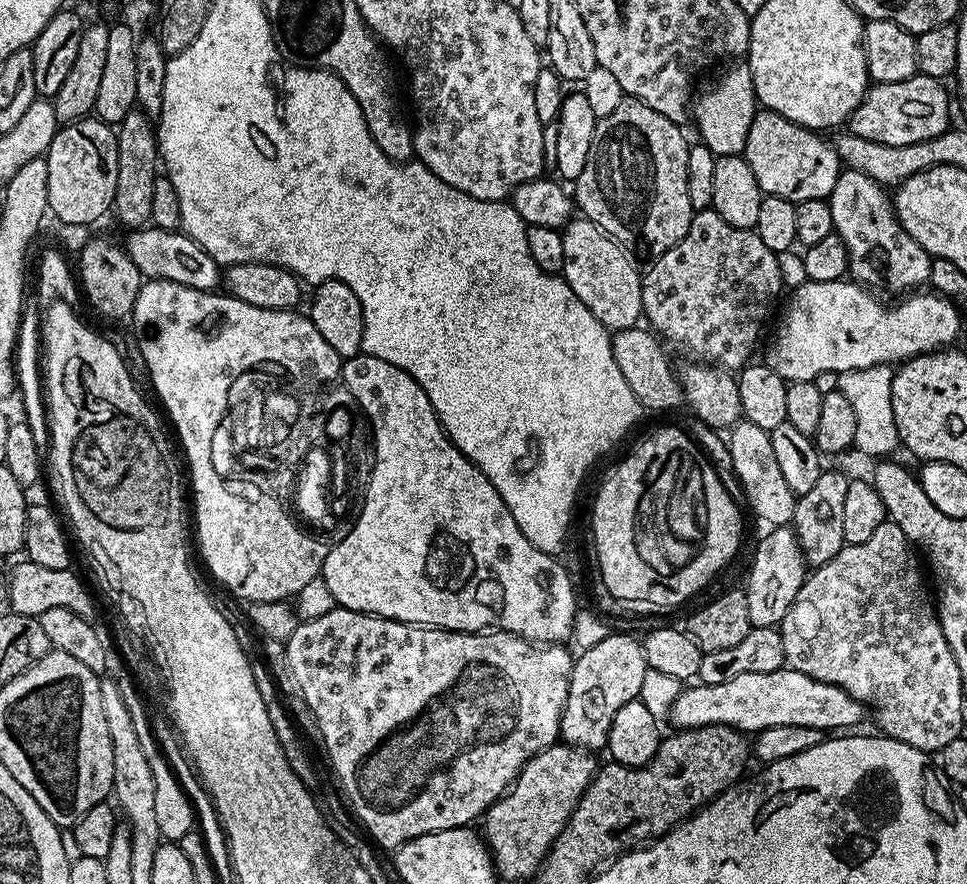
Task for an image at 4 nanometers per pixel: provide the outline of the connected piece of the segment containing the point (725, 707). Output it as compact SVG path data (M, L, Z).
M782 667L769 672L747 672L738 674L738 678L730 678L730 682L718 682L717 684L693 683L684 686L669 710L667 719L672 720L672 728L697 728L698 726L730 726L745 734L755 734L766 730L770 726L810 726L825 730L852 730L855 724L860 724L866 716L865 705L860 704L846 690L834 686L830 682L818 682L806 674L790 667Z

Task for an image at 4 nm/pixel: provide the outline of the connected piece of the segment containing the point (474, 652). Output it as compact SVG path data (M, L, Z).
M335 606L328 613L323 614L320 618L314 618L313 621L297 623L294 634L290 634L290 638L283 645L284 656L288 659L288 672L292 675L292 680L296 683L296 688L300 691L300 696L304 699L306 707L312 711L312 716L316 719L316 728L320 731L320 736L324 739L324 748L328 751L328 760L332 763L332 768L336 771L336 776L340 779L340 784L344 787L344 792L348 795L347 803L350 805L351 811L354 813L355 819L362 825L363 831L369 836L372 835L378 843L384 848L395 850L401 848L408 840L418 838L422 834L434 834L438 830L450 830L451 828L463 828L471 825L472 819L479 817L488 811L488 808L494 801L500 799L508 788L512 785L512 781L516 779L521 770L524 768L525 762L532 756L537 756L543 748L549 748L561 739L560 719L562 718L563 708L567 706L568 687L571 682L571 672L574 661L573 653L568 653L563 643L559 644L537 644L530 640L523 640L521 636L515 636L513 632L501 632L499 630L485 630L483 632L451 632L445 628L426 628L422 624L407 624L406 622L398 622L391 620L385 616L371 616L369 612L352 612L348 608Z

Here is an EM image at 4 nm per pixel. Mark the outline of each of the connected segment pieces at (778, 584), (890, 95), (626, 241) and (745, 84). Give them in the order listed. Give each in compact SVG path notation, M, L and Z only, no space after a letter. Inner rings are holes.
M791 527L776 528L760 540L756 553L752 556L752 566L747 582L744 582L750 620L754 628L777 627L797 597L798 590L804 584L808 574L808 565L800 549L800 543Z
M915 75L902 82L889 84L873 83L864 93L862 102L853 110L846 121L849 128L860 140L881 144L884 150L894 146L914 146L938 134L948 131L948 92L941 81L929 76Z
M626 98L618 106L618 110L614 110L610 114L600 116L599 119L597 119L594 138L590 146L590 154L586 158L586 166L582 170L582 174L578 174L578 178L574 182L574 188L576 188L576 192L574 191L574 204L582 213L582 216L596 223L608 236L616 240L624 251L636 258L641 256L645 262L660 256L666 250L670 250L670 246L674 246L678 243L686 234L686 230L690 226L694 215L694 210L690 206L690 194L686 190L686 158L688 157L690 140L687 140L680 132L683 132L681 125L670 122L670 118L658 114L658 110L646 106L640 100Z
M740 62L732 68L713 88L695 97L690 112L700 131L699 139L718 156L739 156L746 146L746 134L750 134L750 122L754 122L758 101L754 90L754 78L747 63ZM740 64L740 65L739 65ZM700 96L700 97L699 97Z

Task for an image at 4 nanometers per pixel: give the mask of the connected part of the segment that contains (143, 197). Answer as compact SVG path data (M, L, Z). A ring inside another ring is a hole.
M133 110L122 118L115 129L118 142L118 186L114 201L114 216L125 224L125 229L143 228L151 221L150 205L154 203L154 182L158 175L158 141L156 124L141 110Z

